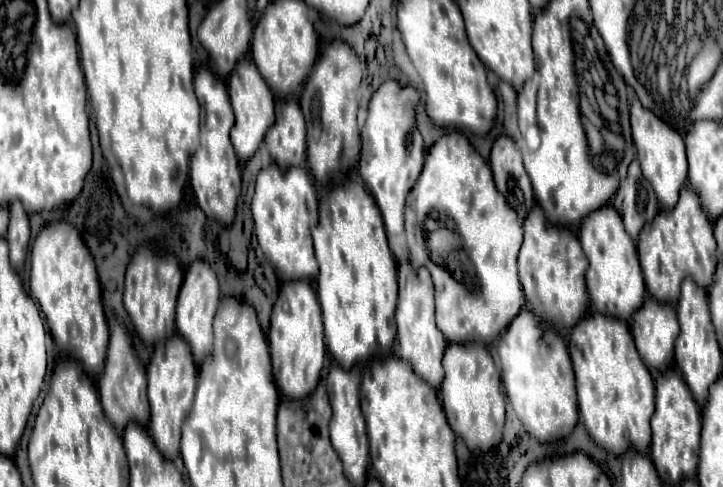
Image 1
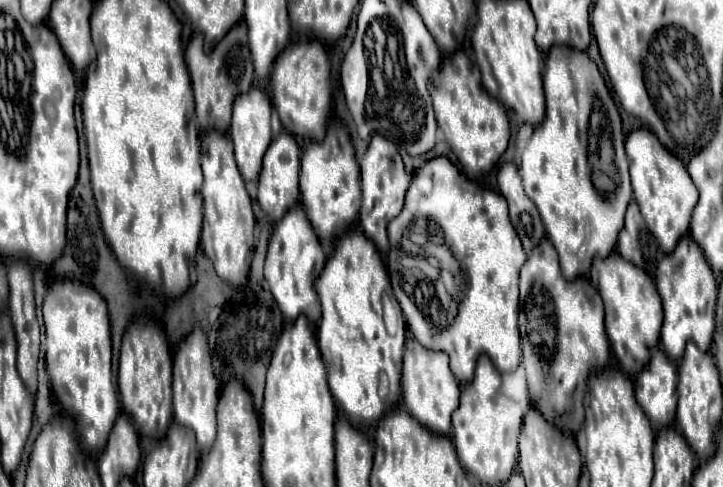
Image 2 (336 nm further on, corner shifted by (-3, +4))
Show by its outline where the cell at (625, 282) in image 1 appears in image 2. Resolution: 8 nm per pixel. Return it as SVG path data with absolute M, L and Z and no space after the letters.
M611 251L607 259L595 259L595 263L591 265L591 281L595 283L605 303L605 329L613 355L617 357L623 373L635 375L647 365L649 347L655 347L659 343L663 309L655 283L641 267L635 267L635 263L627 263L627 259L619 259L617 251Z

